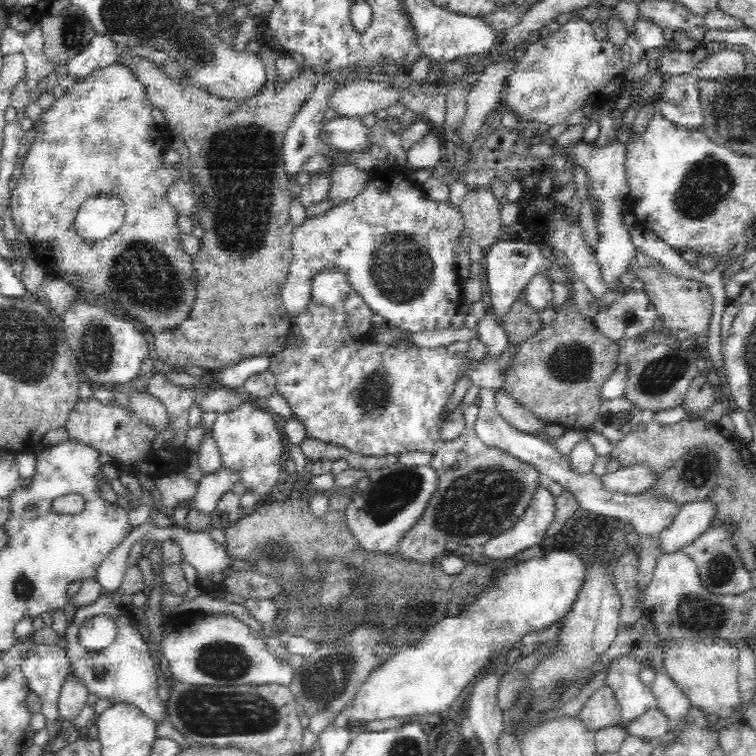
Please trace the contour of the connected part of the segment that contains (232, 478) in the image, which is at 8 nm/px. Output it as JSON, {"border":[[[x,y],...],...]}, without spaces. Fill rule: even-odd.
{"border":[[[218,470],[216,474],[208,474],[196,490],[194,500],[188,504],[190,508],[194,508],[196,512],[204,514],[204,516],[216,516],[218,514],[218,504],[220,498],[232,490],[232,486],[240,482],[238,474],[234,474],[232,470]]]}

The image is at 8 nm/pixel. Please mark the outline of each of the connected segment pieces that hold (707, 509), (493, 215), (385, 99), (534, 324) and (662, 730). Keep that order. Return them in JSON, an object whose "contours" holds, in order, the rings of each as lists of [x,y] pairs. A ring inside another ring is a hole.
{"contours":[[[[706,500],[702,502],[690,502],[680,508],[674,522],[658,534],[658,550],[662,554],[676,554],[686,544],[694,542],[698,536],[706,534],[710,530],[714,520],[714,504]]],[[[468,188],[460,212],[464,216],[466,232],[472,238],[472,244],[478,244],[482,250],[490,250],[506,236],[500,210],[502,200],[494,198],[490,188]]],[[[354,80],[342,84],[328,98],[330,110],[340,118],[362,118],[366,114],[382,114],[402,98],[400,88],[390,88],[382,82]]],[[[526,290],[520,294],[520,298],[516,298],[516,302],[508,310],[508,314],[504,314],[504,318],[500,318],[500,324],[508,336],[508,342],[518,348],[524,342],[528,342],[528,338],[532,338],[542,328],[540,316],[536,312],[532,312],[532,308],[526,302]]],[[[650,708],[646,714],[636,718],[636,722],[626,724],[624,728],[630,736],[642,738],[642,740],[654,742],[654,744],[660,740],[660,736],[666,736],[672,730],[670,720],[658,708]]]]}

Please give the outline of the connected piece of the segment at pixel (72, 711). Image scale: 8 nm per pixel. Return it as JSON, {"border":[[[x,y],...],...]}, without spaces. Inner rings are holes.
{"border":[[[68,676],[64,680],[64,686],[62,686],[62,692],[58,698],[58,706],[60,706],[60,720],[66,726],[72,726],[72,722],[82,714],[82,710],[86,708],[88,696],[90,696],[90,692],[80,678]]]}

